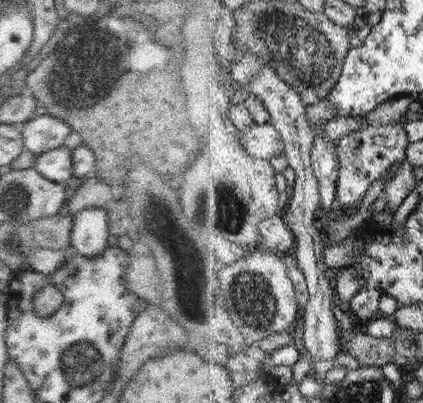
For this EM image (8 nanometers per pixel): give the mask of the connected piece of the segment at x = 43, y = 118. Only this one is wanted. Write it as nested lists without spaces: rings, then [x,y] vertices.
[[[49,113],[34,116],[20,126],[25,149],[35,154],[44,153],[65,144],[67,136],[72,131],[67,122]]]

